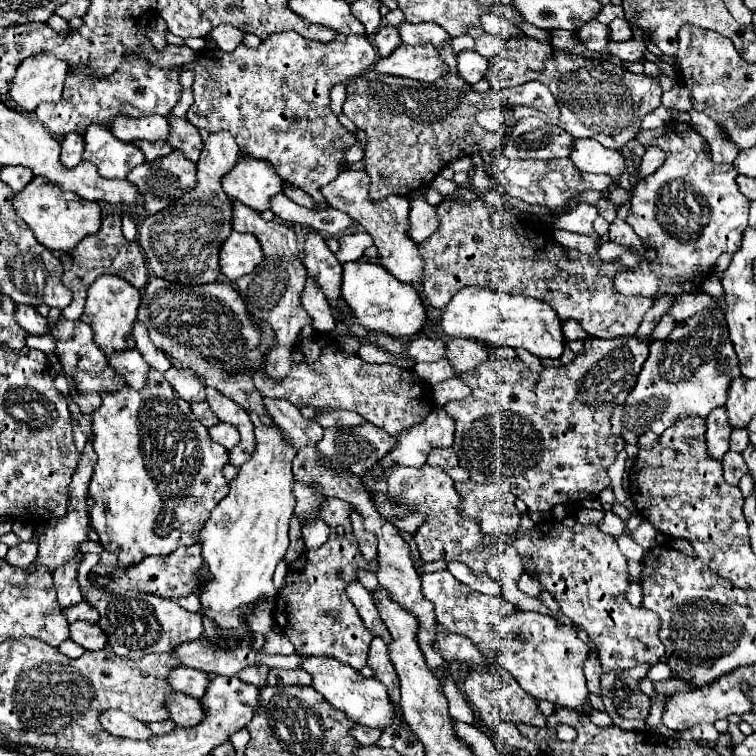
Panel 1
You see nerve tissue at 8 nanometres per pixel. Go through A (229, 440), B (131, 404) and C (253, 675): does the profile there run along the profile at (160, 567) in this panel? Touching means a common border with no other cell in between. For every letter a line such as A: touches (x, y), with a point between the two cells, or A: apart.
A: apart
B: touches (146, 556)
C: apart

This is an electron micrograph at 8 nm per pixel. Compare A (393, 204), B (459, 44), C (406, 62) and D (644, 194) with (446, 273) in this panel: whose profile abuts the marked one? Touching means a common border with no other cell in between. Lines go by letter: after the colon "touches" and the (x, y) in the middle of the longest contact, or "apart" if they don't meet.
A: touches (422, 263)
B: apart
C: apart
D: touches (629, 295)

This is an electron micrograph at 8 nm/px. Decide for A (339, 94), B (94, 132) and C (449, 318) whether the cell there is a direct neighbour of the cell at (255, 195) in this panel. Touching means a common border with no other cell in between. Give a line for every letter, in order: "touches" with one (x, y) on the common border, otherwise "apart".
A: apart
B: apart
C: apart

